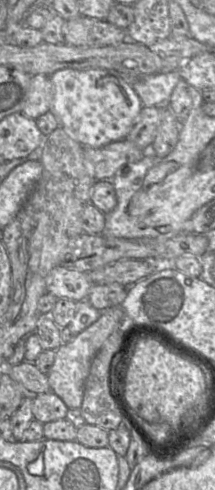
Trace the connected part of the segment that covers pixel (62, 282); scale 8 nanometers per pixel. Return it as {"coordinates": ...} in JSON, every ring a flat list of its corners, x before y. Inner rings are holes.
{"coordinates":[[56,266,48,276,47,292,56,298,67,298,75,302,86,300,93,284,86,272]]}

